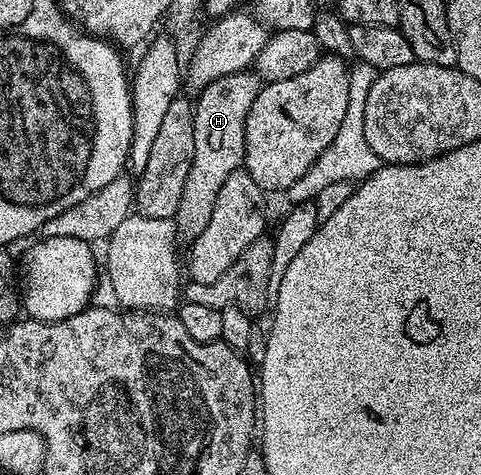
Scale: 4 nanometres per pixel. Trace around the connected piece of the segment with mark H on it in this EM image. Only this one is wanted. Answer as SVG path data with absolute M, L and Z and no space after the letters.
M254 70L224 74L224 78L216 78L197 93L198 100L194 105L194 133L196 134L196 150L192 154L192 166L188 170L188 182L184 182L184 194L180 194L180 206L176 217L177 239L192 242L200 238L204 226L208 226L208 218L212 218L212 209L216 206L216 194L220 194L220 186L237 168L243 167L246 160L246 119L252 110L252 102L256 102L256 94L261 90L263 81L258 79Z

